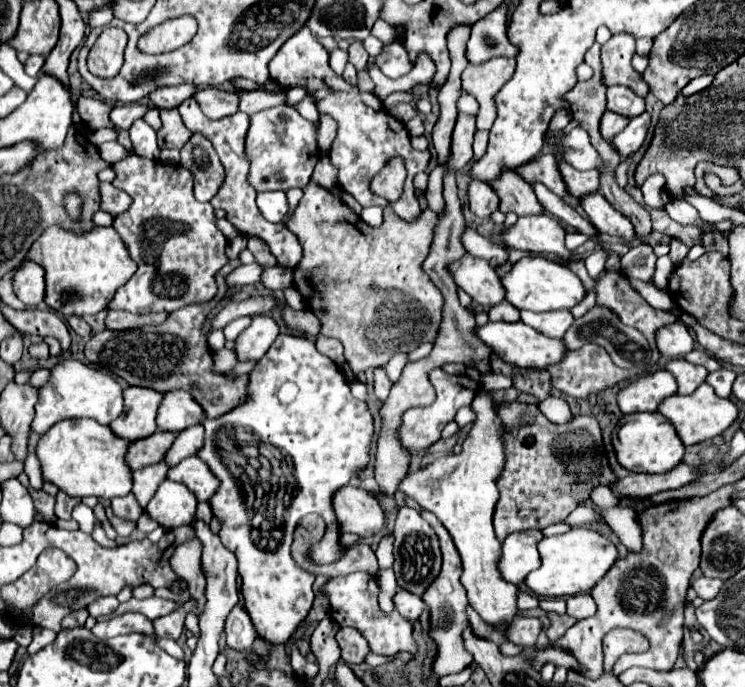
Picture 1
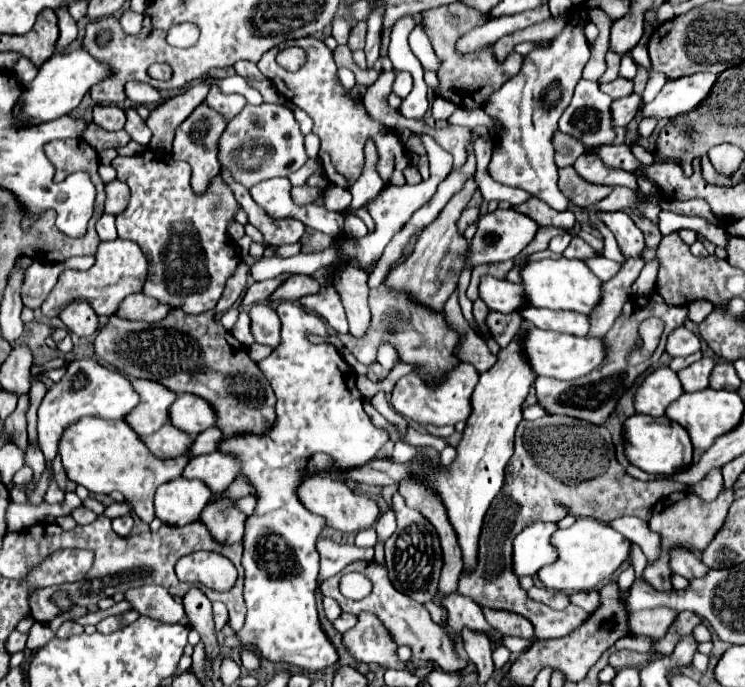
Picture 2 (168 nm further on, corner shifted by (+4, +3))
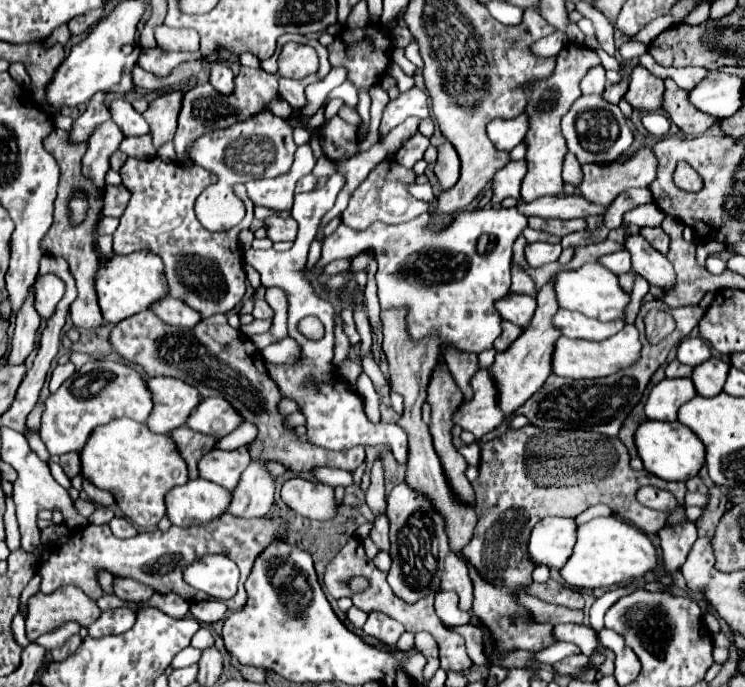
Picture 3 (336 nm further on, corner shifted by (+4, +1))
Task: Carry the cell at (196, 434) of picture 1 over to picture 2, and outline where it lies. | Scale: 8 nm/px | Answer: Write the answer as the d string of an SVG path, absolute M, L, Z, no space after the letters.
M81 418L69 426L59 442L59 454L67 476L85 486L93 494L108 495L119 491L131 504L133 512L143 520L151 522L155 518L153 494L155 490L175 478L181 478L187 464L185 456L179 458L157 458L143 444L141 436L129 428L125 420L101 420L101 418Z

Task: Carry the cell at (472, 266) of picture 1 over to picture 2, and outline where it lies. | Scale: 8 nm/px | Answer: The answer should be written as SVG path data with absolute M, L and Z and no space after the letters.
M491 276L481 278L479 294L491 310L501 312L501 314L517 312L517 310L521 310L523 304L527 304L525 292L521 292L521 284L497 280L497 278L491 278Z

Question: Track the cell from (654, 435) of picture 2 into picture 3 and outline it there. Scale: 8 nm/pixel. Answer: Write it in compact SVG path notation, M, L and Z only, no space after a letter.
M645 420L635 430L635 446L645 470L663 480L689 480L705 462L703 442L681 422L653 422Z

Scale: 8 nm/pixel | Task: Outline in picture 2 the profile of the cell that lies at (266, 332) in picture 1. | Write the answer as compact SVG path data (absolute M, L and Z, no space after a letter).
M255 304L249 310L251 316L251 330L259 344L267 344L277 348L281 342L281 320L271 304Z

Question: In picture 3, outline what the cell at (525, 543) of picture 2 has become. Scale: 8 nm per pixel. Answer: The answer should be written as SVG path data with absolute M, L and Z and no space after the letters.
M543 518L531 532L529 560L535 566L565 566L573 550L575 530L573 518Z

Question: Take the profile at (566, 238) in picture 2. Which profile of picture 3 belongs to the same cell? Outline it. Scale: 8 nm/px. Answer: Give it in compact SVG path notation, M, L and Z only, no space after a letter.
M535 242L535 244L527 244L527 248L525 248L525 258L527 258L529 266L533 266L533 268L555 262L559 258L559 254L561 254L561 244Z

